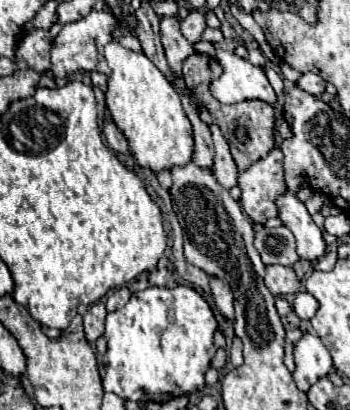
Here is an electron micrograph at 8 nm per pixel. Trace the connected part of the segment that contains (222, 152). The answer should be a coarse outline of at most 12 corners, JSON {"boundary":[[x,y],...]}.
{"boundary":[[210,124],[216,152],[212,172],[226,190],[236,186],[236,162],[216,124]]}

